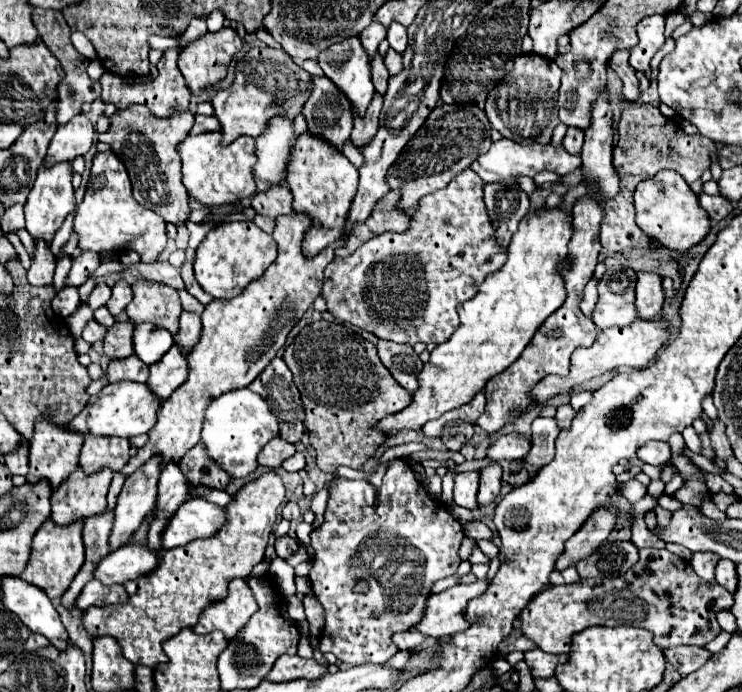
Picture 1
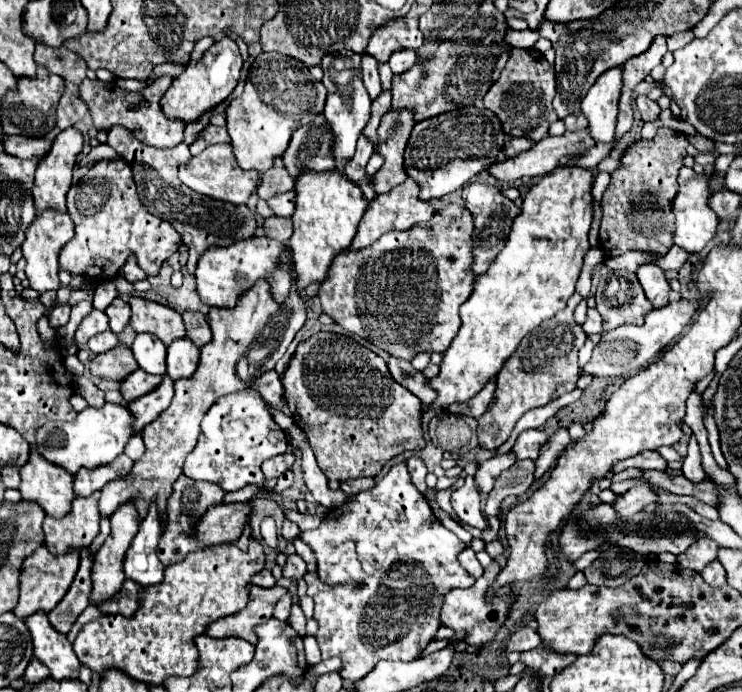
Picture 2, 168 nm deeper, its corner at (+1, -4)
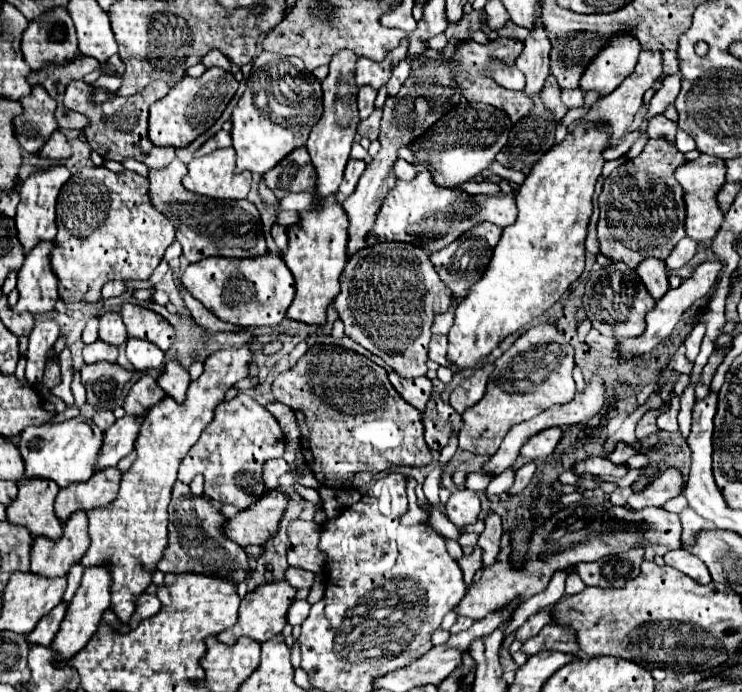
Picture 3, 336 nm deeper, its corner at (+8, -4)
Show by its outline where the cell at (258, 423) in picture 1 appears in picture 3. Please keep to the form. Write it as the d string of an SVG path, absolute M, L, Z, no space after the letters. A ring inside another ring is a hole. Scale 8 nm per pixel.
M241 392L233 400L223 400L215 408L213 422L205 426L201 438L181 460L177 480L189 484L193 476L203 474L205 494L211 500L235 504L239 510L245 510L245 506L251 506L257 500L255 496L265 494L265 484L261 482L263 462L267 462L269 458L281 458L283 448L285 448L285 436L277 420L251 396ZM241 480L247 480L249 484L243 486Z

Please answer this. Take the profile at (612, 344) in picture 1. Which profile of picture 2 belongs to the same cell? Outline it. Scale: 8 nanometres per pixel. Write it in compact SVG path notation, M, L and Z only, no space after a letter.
M676 300L664 308L648 312L644 326L620 326L612 332L606 332L596 344L590 362L584 366L584 372L592 376L630 376L632 372L644 370L666 344L670 344L682 334L698 308L698 300Z

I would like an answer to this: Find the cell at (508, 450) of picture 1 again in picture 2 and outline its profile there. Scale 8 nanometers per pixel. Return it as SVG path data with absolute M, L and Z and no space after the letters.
M526 430L518 436L512 452L516 454L518 460L524 460L524 458L530 458L530 460L536 460L538 454L540 454L540 448L548 442L548 436L542 432L542 430Z

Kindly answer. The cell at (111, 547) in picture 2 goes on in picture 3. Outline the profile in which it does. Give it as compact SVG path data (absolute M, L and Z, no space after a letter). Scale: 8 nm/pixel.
M89 566L89 570L85 570L83 578L81 578L81 586L75 592L69 610L65 614L65 620L61 622L61 630L57 634L57 638L53 640L53 650L59 652L61 662L67 662L71 656L75 656L81 646L85 646L89 642L89 638L95 634L99 622L101 622L101 614L109 608L109 570L101 570L99 566Z

